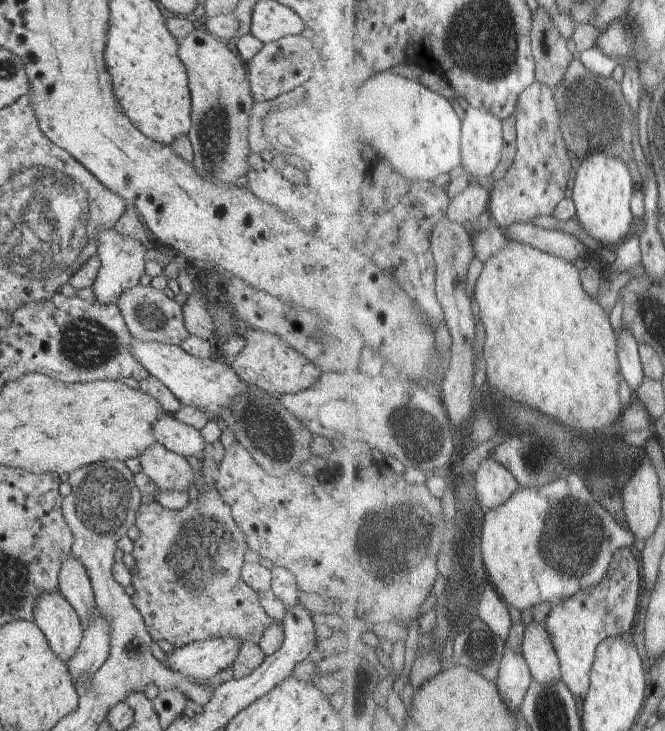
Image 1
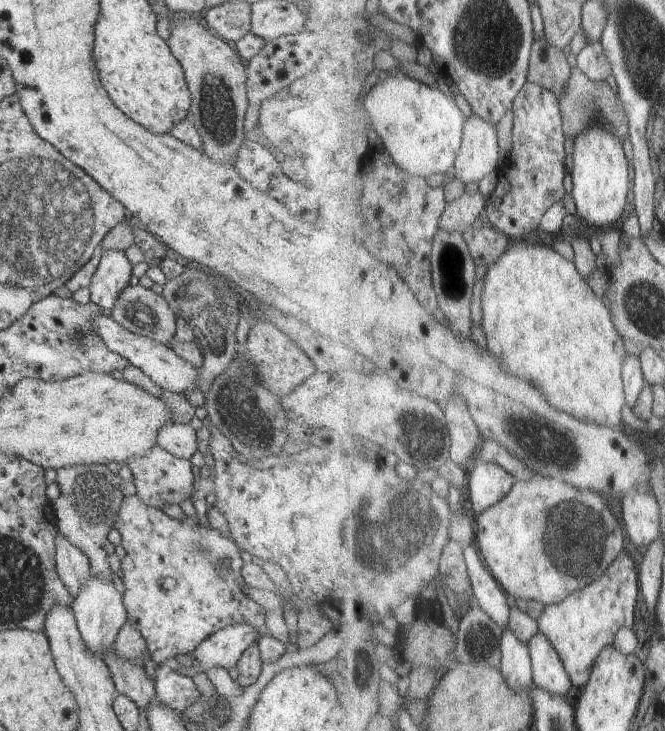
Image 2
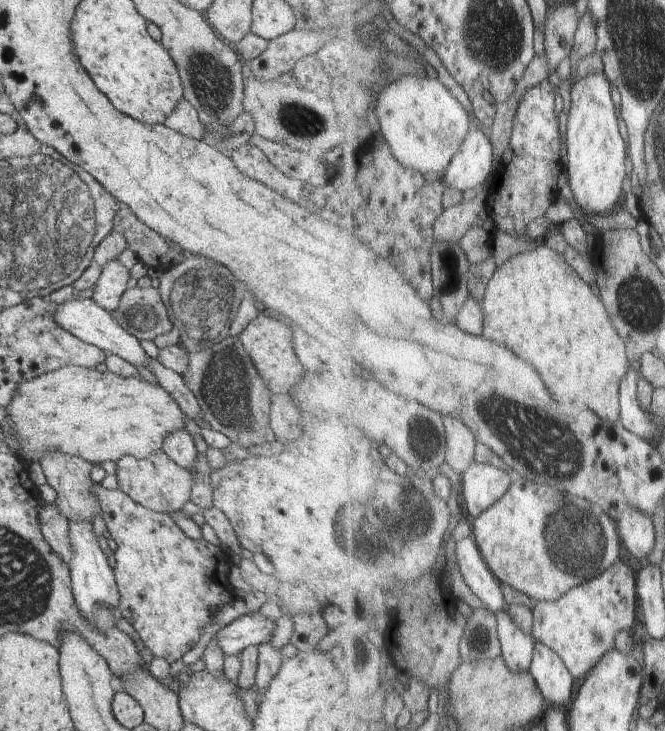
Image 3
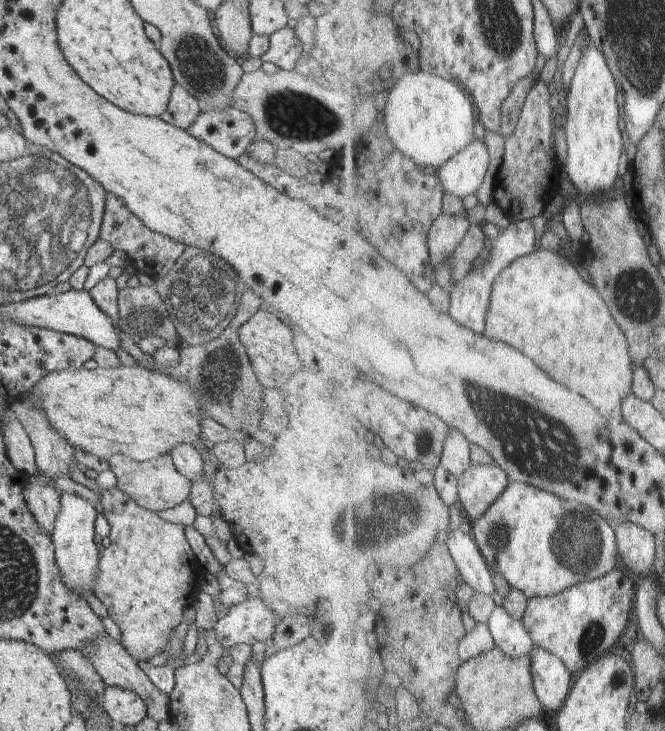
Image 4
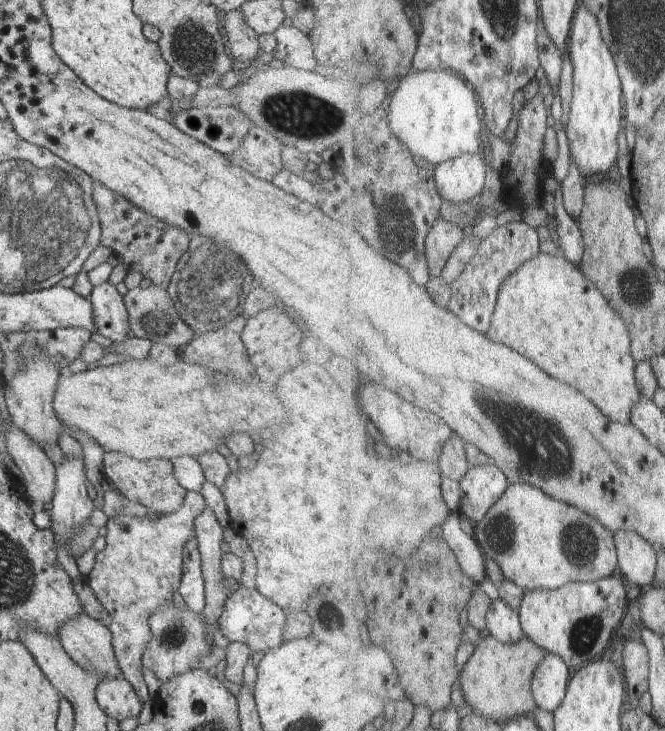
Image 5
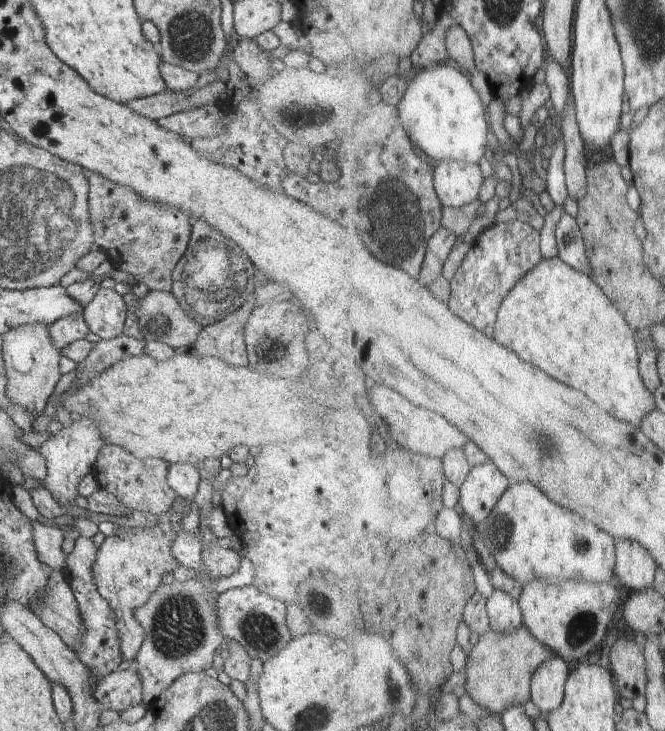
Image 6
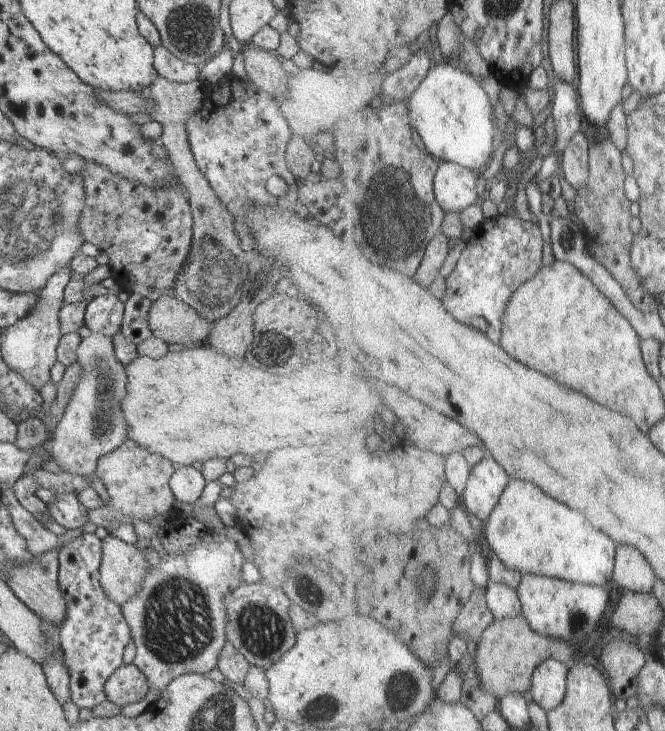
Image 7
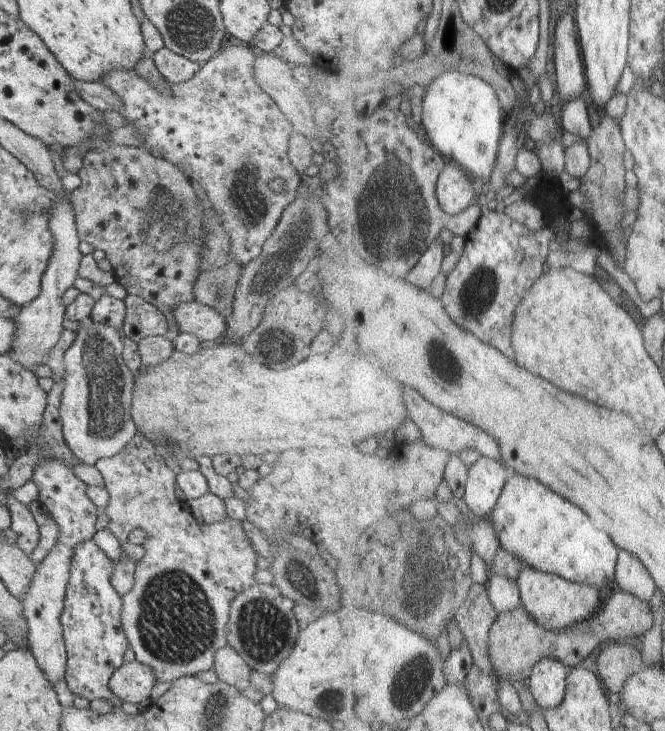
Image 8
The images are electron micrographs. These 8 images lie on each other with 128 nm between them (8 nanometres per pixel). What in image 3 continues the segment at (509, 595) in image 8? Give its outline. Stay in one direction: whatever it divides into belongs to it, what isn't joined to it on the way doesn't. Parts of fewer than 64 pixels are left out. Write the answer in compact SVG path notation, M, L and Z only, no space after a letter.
M509 611L499 612L498 630L503 655L513 672L530 672L538 640L534 634L523 632Z

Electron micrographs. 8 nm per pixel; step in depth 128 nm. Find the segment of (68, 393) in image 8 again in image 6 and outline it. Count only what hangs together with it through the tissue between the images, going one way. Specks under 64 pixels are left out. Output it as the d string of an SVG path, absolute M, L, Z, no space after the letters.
M87 416L75 417L72 420L72 424L65 428L61 427L59 432L49 435L39 448L34 448L46 460L46 475L41 482L42 486L47 489L59 506L66 508L75 506L73 500L79 496L77 486L81 478L91 472L91 467L96 461L97 450L105 444L101 436L97 434L95 424Z

